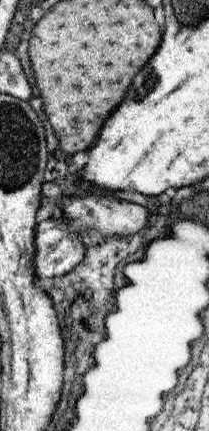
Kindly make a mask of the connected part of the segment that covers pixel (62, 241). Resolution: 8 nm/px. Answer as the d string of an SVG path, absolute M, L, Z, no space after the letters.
M47 219L38 225L35 270L46 282L59 277L79 265L85 257L87 246L80 233L70 233L67 222L71 219Z

